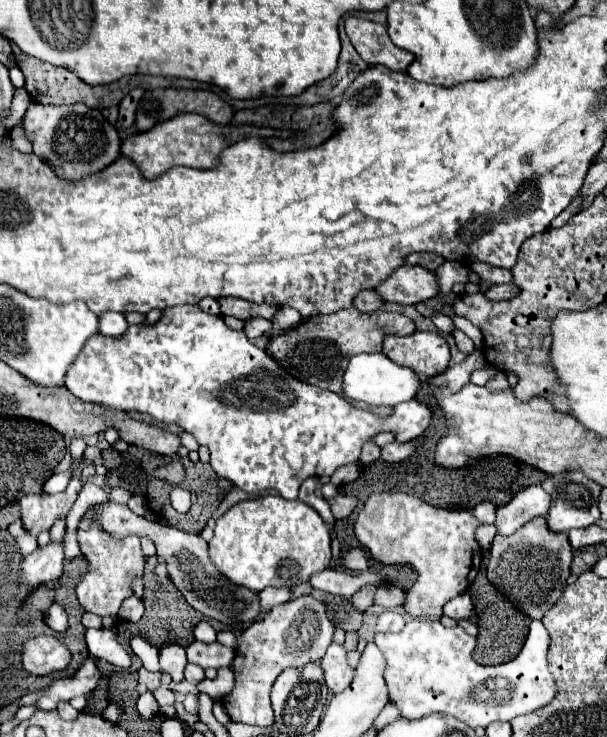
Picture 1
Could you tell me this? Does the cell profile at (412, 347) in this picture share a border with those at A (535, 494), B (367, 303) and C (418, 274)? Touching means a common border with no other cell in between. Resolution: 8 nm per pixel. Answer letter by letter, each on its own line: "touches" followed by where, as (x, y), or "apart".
A: apart
B: apart
C: apart

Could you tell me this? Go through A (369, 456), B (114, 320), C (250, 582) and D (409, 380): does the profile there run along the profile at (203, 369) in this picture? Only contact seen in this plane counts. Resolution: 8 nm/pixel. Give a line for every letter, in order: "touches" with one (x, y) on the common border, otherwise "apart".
A: touches (362, 447)
B: touches (114, 336)
C: touches (284, 497)
D: touches (404, 401)

